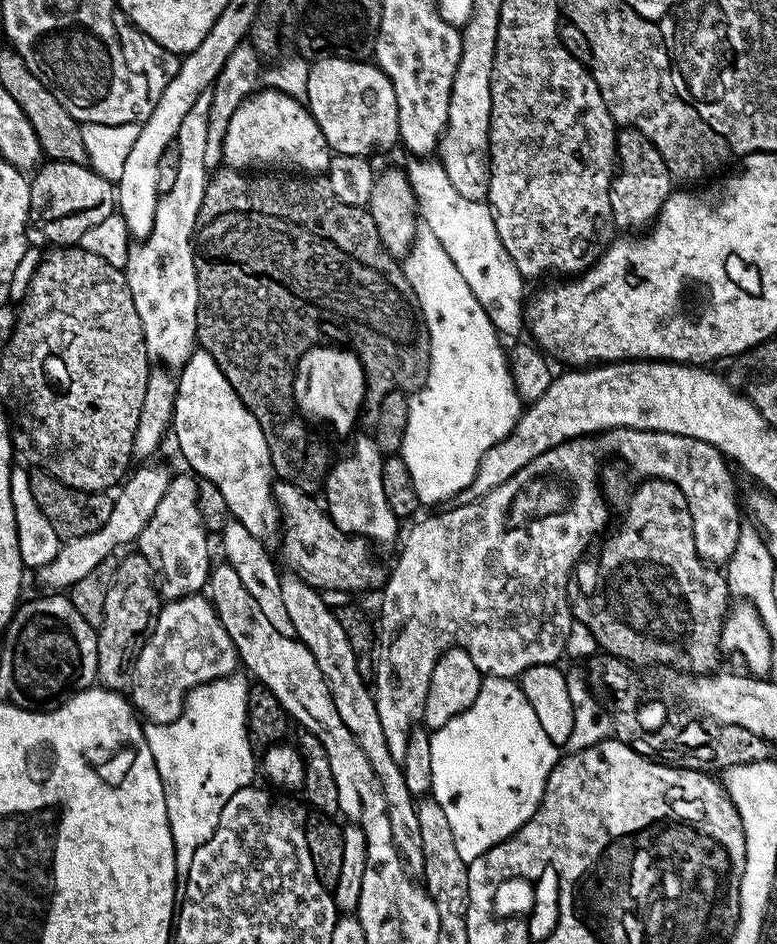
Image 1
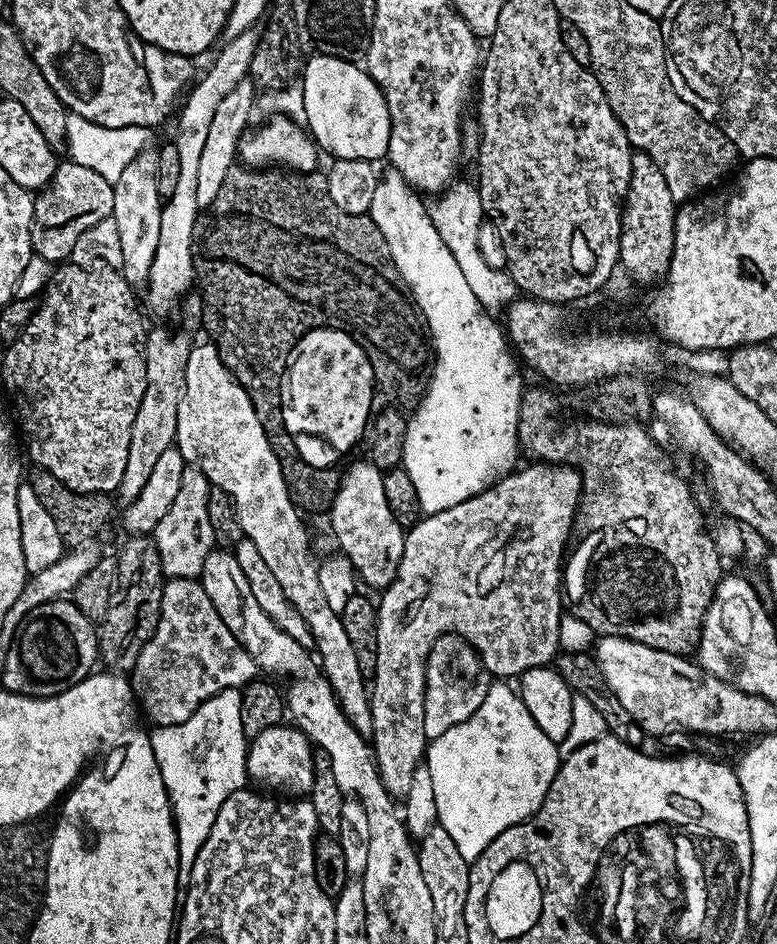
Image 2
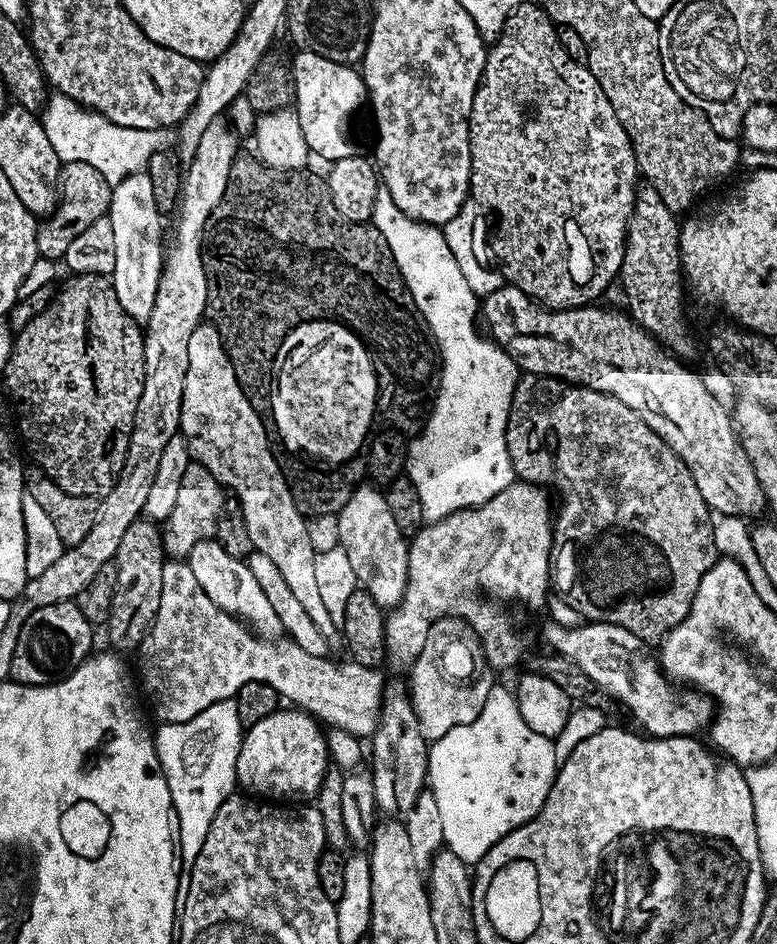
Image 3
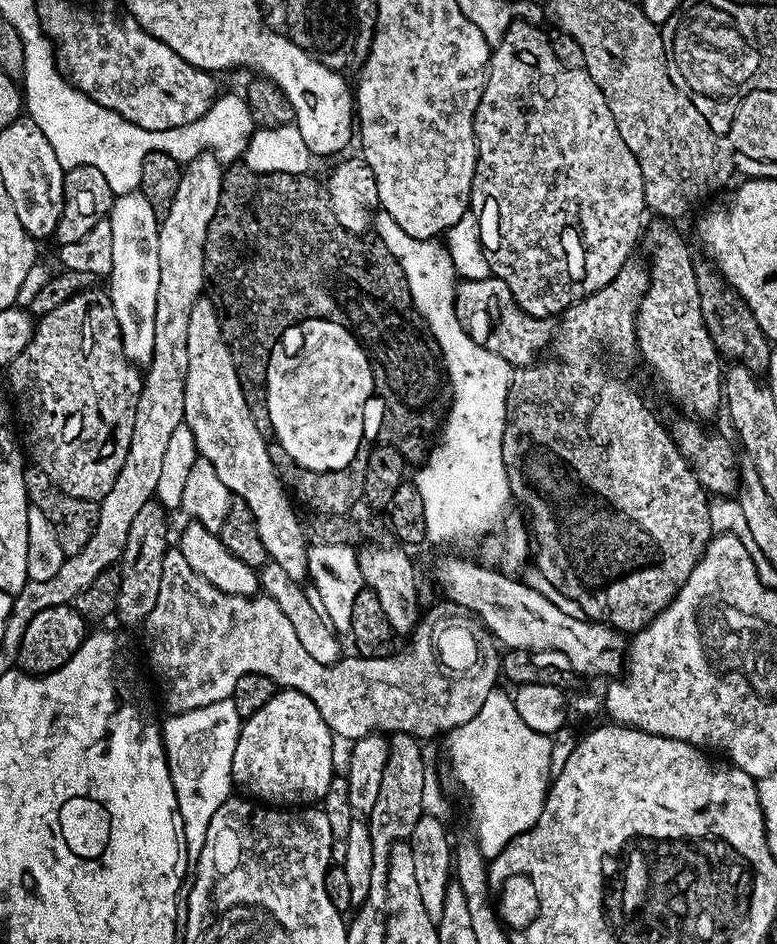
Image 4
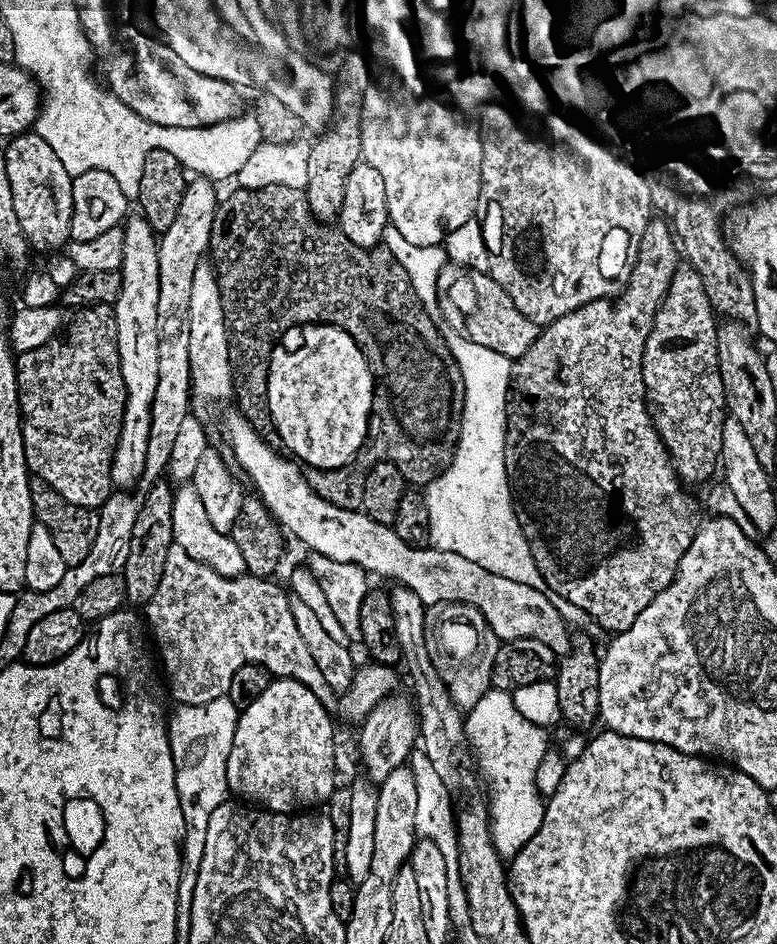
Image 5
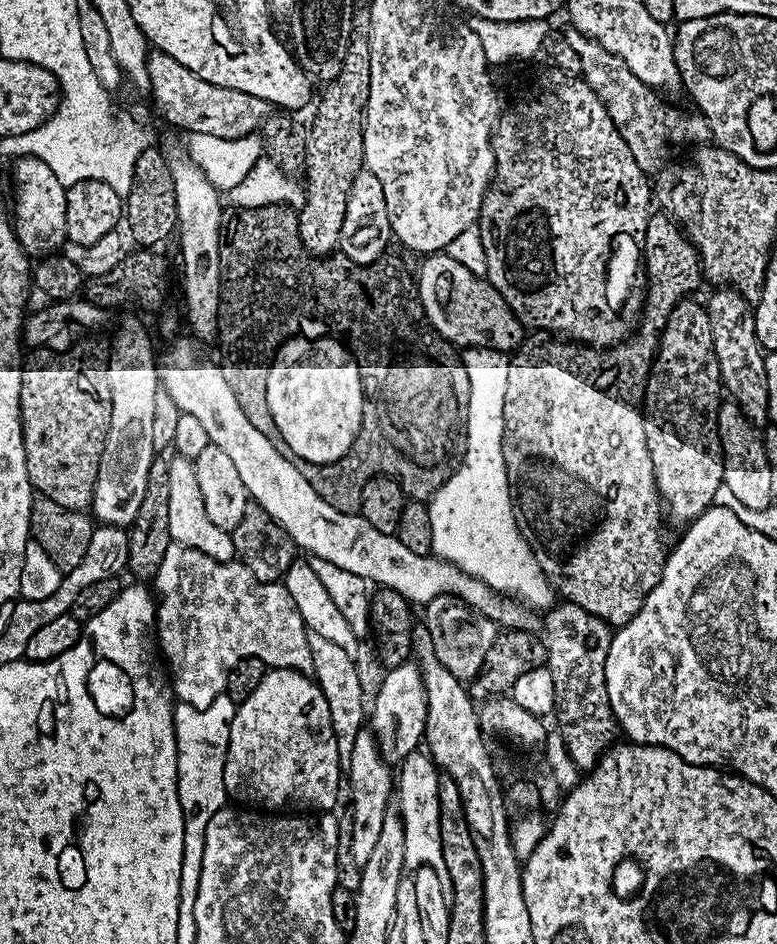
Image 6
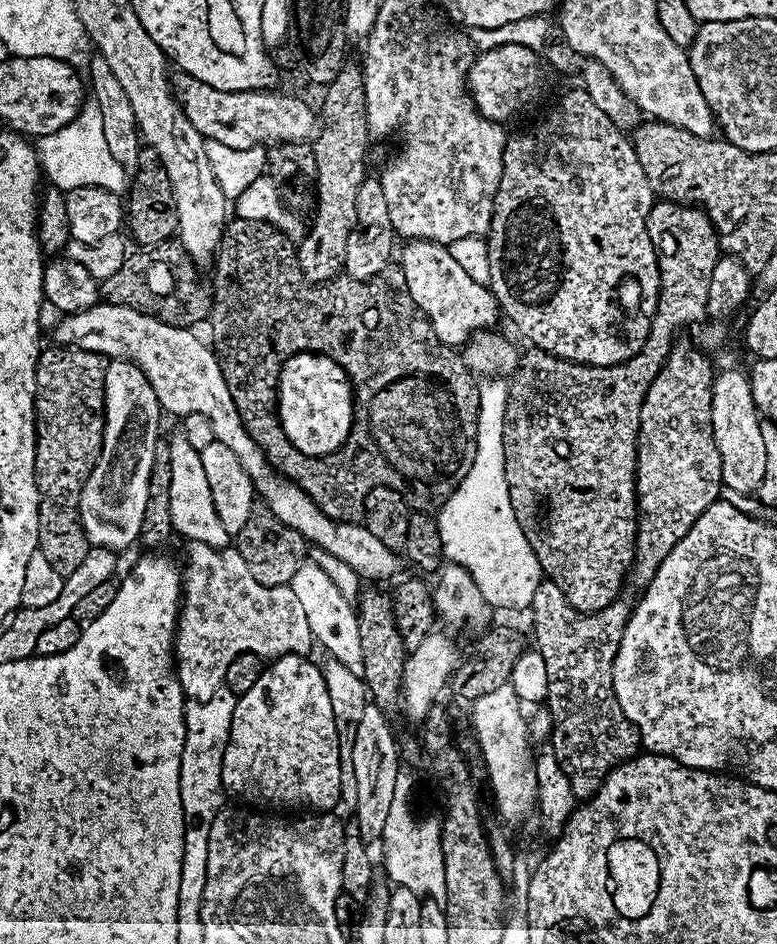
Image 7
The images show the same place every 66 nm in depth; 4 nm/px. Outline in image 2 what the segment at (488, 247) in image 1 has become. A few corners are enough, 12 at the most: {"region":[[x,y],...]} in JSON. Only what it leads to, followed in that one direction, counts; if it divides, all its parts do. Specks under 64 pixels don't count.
{"region":[[452,186],[431,205],[432,222],[474,298],[489,310],[517,299],[503,268],[480,253],[475,187]]}

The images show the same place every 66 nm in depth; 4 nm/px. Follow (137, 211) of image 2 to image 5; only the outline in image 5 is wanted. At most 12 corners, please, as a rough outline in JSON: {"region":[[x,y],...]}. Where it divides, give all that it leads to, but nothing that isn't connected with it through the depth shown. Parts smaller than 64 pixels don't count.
{"region":[[123,221],[116,345],[126,390],[112,459],[137,487],[158,386],[158,234]]}

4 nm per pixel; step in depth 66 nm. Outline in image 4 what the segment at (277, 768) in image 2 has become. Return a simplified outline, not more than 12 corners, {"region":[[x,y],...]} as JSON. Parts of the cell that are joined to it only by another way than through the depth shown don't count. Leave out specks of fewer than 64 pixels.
{"region":[[291,690],[241,723],[232,783],[272,806],[330,786],[334,737]]}

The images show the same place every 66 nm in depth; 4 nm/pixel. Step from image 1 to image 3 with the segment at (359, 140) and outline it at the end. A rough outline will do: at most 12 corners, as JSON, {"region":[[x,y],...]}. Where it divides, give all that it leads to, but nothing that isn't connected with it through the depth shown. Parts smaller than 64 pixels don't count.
{"region":[[303,50],[294,107],[313,157],[357,155],[364,77]]}

